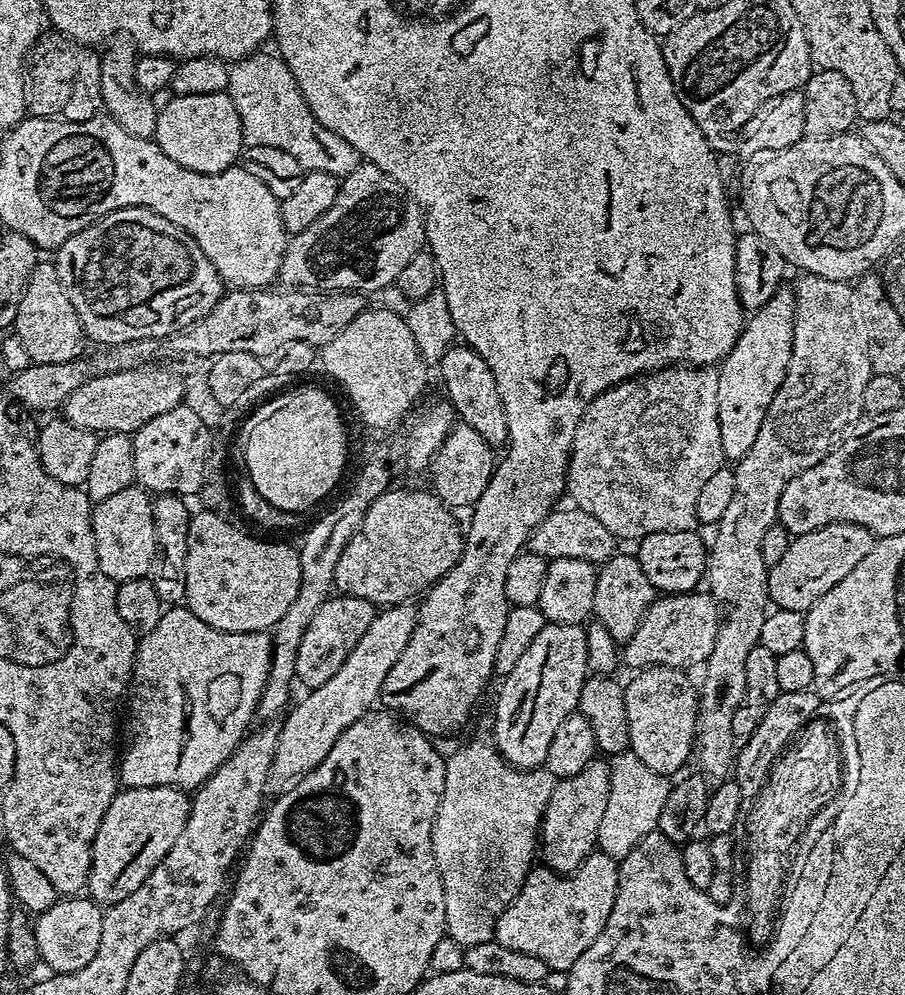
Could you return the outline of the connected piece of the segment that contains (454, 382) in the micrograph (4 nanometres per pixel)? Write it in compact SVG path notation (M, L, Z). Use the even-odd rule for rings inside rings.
M456 342L440 359L438 371L444 379L443 395L456 412L459 423L470 426L470 430L475 430L478 438L486 438L493 450L499 449L499 444L507 445L506 410L498 394L498 382L494 382L494 374L490 374L490 366L486 366L484 359L467 344Z

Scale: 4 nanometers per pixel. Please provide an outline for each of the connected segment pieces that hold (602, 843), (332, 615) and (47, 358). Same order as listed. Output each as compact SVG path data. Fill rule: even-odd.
M630 750L611 757L610 798L606 798L606 810L602 814L602 826L598 826L596 848L614 861L628 857L630 850L646 838L646 834L658 829L658 814L662 814L662 805L670 794L672 784L669 777L658 774L646 766Z
M343 594L329 596L322 606L310 618L310 626L306 626L306 634L302 634L302 642L296 651L296 680L311 690L322 686L322 682L330 682L334 674L338 674L338 666L346 662L350 650L358 646L358 638L366 634L370 622L374 622L377 605L371 604L366 598L354 598Z
M37 262L34 266L34 270L26 282L22 302L18 306L14 334L22 342L26 354L30 354L33 364L70 362L72 359L78 359L85 355L84 344L86 345L86 337L84 327L70 302L70 298L66 294L66 290L62 286L62 282L58 278L55 263L48 262L48 264L44 264L44 262Z

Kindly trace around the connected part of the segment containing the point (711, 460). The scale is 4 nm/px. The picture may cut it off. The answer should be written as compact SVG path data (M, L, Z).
M673 366L661 368L659 372L645 372L639 376L632 376L613 388L607 388L598 394L586 406L582 418L578 422L578 430L574 434L572 449L568 451L568 471L566 473L566 492L575 507L586 510L586 514L594 514L610 534L621 541L632 540L638 542L643 536L662 534L663 532L677 532L678 530L693 531L697 527L696 503L702 485L710 479L714 470L722 467L720 455L720 439L718 438L718 382L717 369L712 366Z

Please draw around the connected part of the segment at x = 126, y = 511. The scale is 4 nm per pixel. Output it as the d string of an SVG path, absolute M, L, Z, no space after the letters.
M133 486L99 501L92 509L92 533L98 554L98 566L106 578L123 582L143 580L152 571L156 539L154 538L153 497L145 489Z

